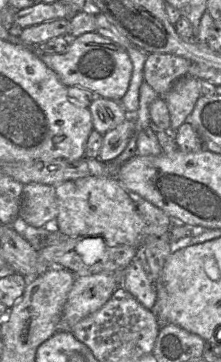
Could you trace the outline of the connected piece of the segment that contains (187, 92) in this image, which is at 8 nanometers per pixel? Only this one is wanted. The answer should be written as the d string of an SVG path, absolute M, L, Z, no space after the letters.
M188 75L179 79L166 94L164 98L170 112L173 134L189 120L200 96L199 79Z

